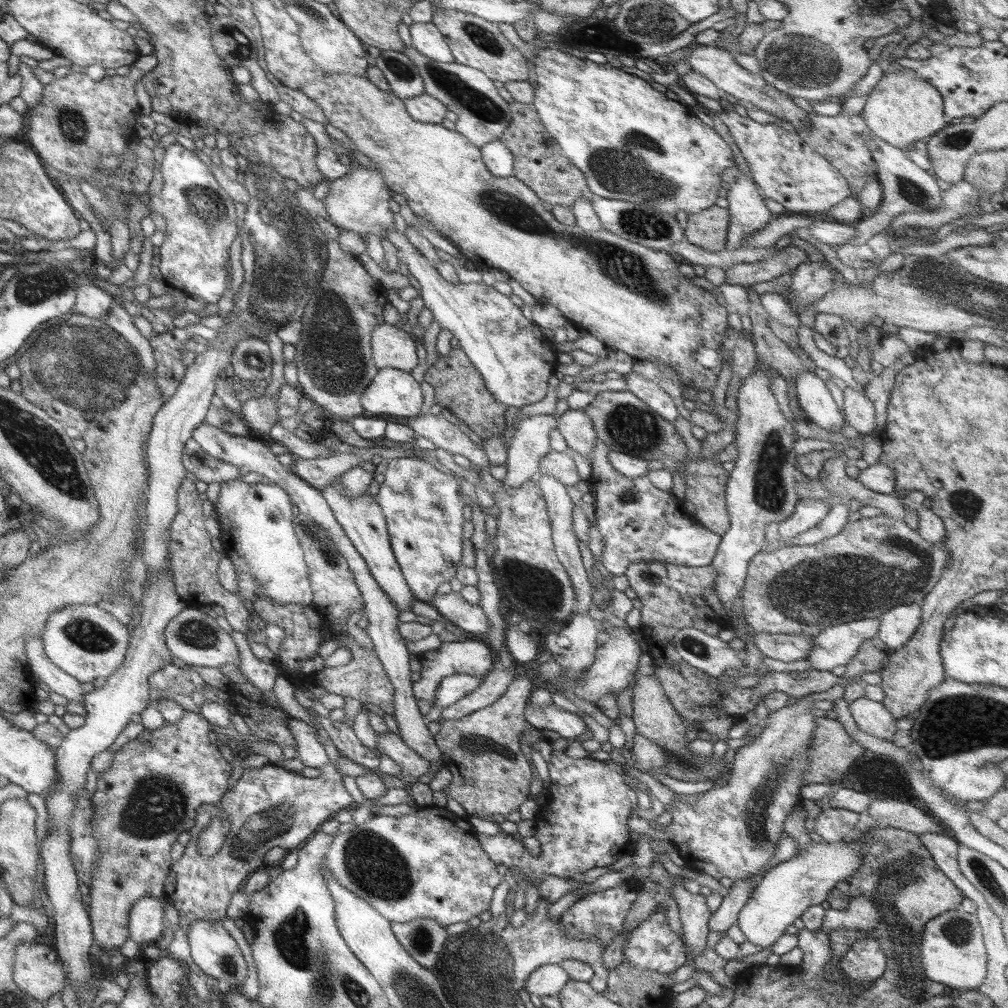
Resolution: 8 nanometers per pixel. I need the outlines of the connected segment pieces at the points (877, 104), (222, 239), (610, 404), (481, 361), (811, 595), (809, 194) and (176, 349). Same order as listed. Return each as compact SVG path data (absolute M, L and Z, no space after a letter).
M895 64L889 74L881 72L879 82L867 94L861 120L871 136L901 152L911 150L915 142L921 142L947 126L943 120L943 100L937 90L933 90L933 86L929 86L925 80L917 78L915 70L905 70Z
M179 144L167 146L159 164L163 186L157 196L149 198L155 216L165 220L165 238L159 246L157 278L169 288L185 292L193 300L217 304L229 284L229 272L225 270L229 246L239 236L235 202L229 200L209 166Z
M601 392L595 394L595 398L583 408L583 412L593 422L593 430L597 440L605 442L609 446L609 452L621 452L633 458L641 460L659 460L663 466L671 472L679 464L683 464L687 458L687 450L683 446L683 440L673 430L673 424L663 420L661 416L651 412L651 404L641 402L631 392Z
M395 228L385 230L383 240L393 244L397 250L397 260L405 262L409 276L419 282L419 296L423 306L433 314L433 320L459 342L459 350L465 354L467 362L481 374L481 380L499 404L507 410L515 410L533 402L541 402L549 384L549 376L555 374L557 350L551 338L541 334L539 326L525 320L521 310L511 304L511 300L493 286L477 284L449 284L439 276L435 266Z
M889 516L859 518L847 522L839 534L825 538L815 546L779 546L773 552L757 552L747 564L747 578L741 590L741 606L749 634L803 634L819 636L827 626L855 620L879 620L893 606L921 604L925 594L939 580L947 562L943 544L929 546L903 520Z
M715 112L713 114L733 138L741 158L745 160L753 182L757 184L761 198L769 198L783 206L787 214L829 214L829 210L851 196L851 188L843 174L823 160L813 148L799 138L799 134L789 134L777 124L757 124L735 112Z
M197 324L197 326L187 326L187 328L173 328L165 334L157 334L151 338L151 350L153 350L153 360L155 360L153 382L163 402L167 402L173 396L173 392L177 390L185 374L187 366L183 366L179 358L185 352L183 342L189 340L191 334L199 334L205 340L213 340L217 336L217 332Z

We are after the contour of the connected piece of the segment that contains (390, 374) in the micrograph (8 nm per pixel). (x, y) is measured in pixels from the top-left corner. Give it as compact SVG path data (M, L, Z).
M377 370L359 398L361 408L371 414L415 418L421 406L421 390L415 374L403 370Z

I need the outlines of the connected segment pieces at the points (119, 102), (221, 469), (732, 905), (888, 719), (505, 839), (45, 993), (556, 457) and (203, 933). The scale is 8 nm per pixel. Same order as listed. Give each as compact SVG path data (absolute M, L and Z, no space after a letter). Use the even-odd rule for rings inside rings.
M151 52L149 56L137 58L137 62L133 62L127 76L105 76L99 82L93 82L91 78L87 78L87 74L71 72L63 78L53 78L47 86L43 86L41 100L37 100L37 104L29 108L27 114L23 116L23 126L29 128L27 130L29 148L37 154L43 166L53 166L57 172L65 172L67 176L77 180L81 176L89 176L91 170L95 170L95 164L99 158L123 156L127 152L127 144L135 136L133 124L141 116L141 108L137 104L133 86L135 82L141 82L141 78L147 72L155 70L155 66L157 66L157 58Z
M197 442L185 444L183 454L181 454L181 464L187 472L191 472L197 480L209 484L209 482L233 482L239 478L239 470L231 464L225 464L209 454L205 454Z
M761 874L733 880L733 884L727 888L729 892L727 892L725 896L721 896L723 900L721 900L721 904L717 906L717 910L715 910L715 914L711 916L711 920L709 920L709 930L711 930L711 932L721 932L721 934L725 934L727 928L737 922L737 916L739 916L741 908L745 906L747 898L751 896L751 892L753 892L753 888L757 886L759 880L761 880Z
M857 698L849 704L849 712L861 732L867 732L875 738L883 740L893 740L897 728L895 728L895 718L889 714L881 702L871 702L865 698Z
M549 742L531 744L549 766L551 786L543 792L545 802L535 814L535 840L539 844L539 854L533 856L523 844L511 836L477 836L483 854L495 864L503 864L519 874L521 882L541 882L547 874L569 878L575 872L585 872L589 868L611 866L621 856L631 856L633 846L627 842L627 818L637 810L635 792L623 782L623 766L611 760L597 762L589 756L567 758L561 752L551 752Z
M43 942L19 944L13 960L13 984L33 1002L45 1004L63 990L65 972L57 952Z
M553 450L549 454L545 454L543 458L539 458L537 476L555 478L557 482L561 482L561 484L565 484L569 488L575 486L581 480L577 476L577 472L575 472L571 454L567 454L567 452L553 452Z
M197 920L189 924L187 942L189 942L189 954L191 964L195 964L203 974L215 978L219 982L219 990L229 988L241 988L245 976L247 976L247 962L243 960L235 940L229 936L229 932L221 926L223 920Z

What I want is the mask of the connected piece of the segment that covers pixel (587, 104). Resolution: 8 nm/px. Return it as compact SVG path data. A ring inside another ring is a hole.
M497 24L497 28L517 50L521 50L521 54L531 54L531 62L535 66L533 110L537 120L547 136L557 144L559 154L577 170L581 170L593 196L651 204L655 210L671 216L675 216L677 210L683 210L685 214L697 214L715 206L717 190L721 188L721 172L725 168L735 168L733 152L715 134L715 130L701 124L701 120L685 106L669 100L665 94L653 90L649 82L637 76L611 68L609 64L601 66L587 60L583 62L553 48L529 52L525 42L515 34L513 24Z

